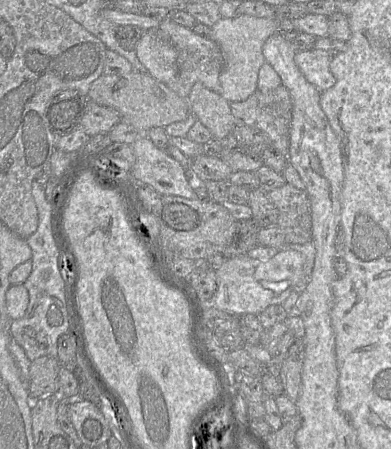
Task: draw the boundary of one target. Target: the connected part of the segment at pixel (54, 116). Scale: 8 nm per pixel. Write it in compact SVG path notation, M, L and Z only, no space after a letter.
M64 90L56 94L47 111L51 131L56 136L62 136L78 127L87 102L87 96L75 90Z

